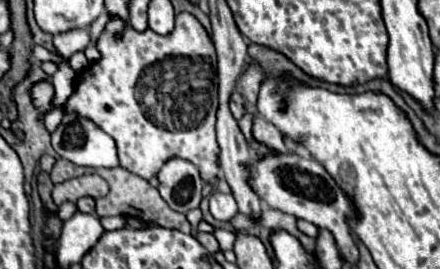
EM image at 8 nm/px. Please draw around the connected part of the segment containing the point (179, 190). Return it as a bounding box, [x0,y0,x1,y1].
[158,159,202,213]

